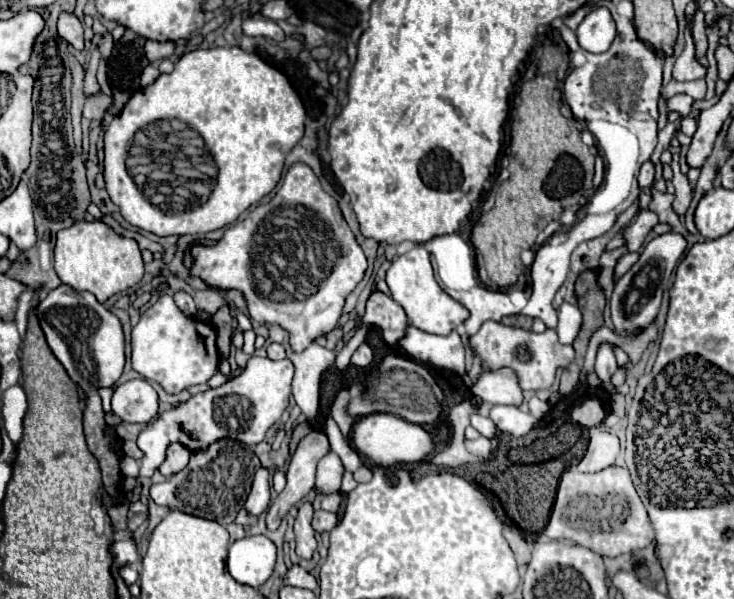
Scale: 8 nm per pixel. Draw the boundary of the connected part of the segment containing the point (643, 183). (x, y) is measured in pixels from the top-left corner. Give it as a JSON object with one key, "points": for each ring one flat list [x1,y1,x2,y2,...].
{"points":[[645,162,645,164,641,166,641,172,639,172,639,188,643,190,643,188,651,186,651,184,653,184,653,180,655,180,653,162]]}

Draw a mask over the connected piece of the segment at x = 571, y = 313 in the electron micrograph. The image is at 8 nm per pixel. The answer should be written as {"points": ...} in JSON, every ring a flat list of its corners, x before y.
{"points":[[561,304,559,308,559,324,557,324,557,336,561,344,573,344,577,332,581,328,581,312,573,304]]}

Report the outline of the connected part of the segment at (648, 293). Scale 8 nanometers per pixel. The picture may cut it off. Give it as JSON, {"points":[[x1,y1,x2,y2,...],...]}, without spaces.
{"points":[[673,232,661,234,659,238,653,238,643,248,637,264,633,264,633,268,617,280,611,302,609,302,611,320,613,320,617,336,631,336,635,332,641,332,655,320,661,300,663,300,663,292,665,292,669,278,671,278,679,258,683,256,685,248,687,248,687,242,681,234,673,234]]}

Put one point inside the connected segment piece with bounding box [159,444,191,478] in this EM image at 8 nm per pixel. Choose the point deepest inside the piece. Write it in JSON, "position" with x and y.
{"position":[177,459]}

